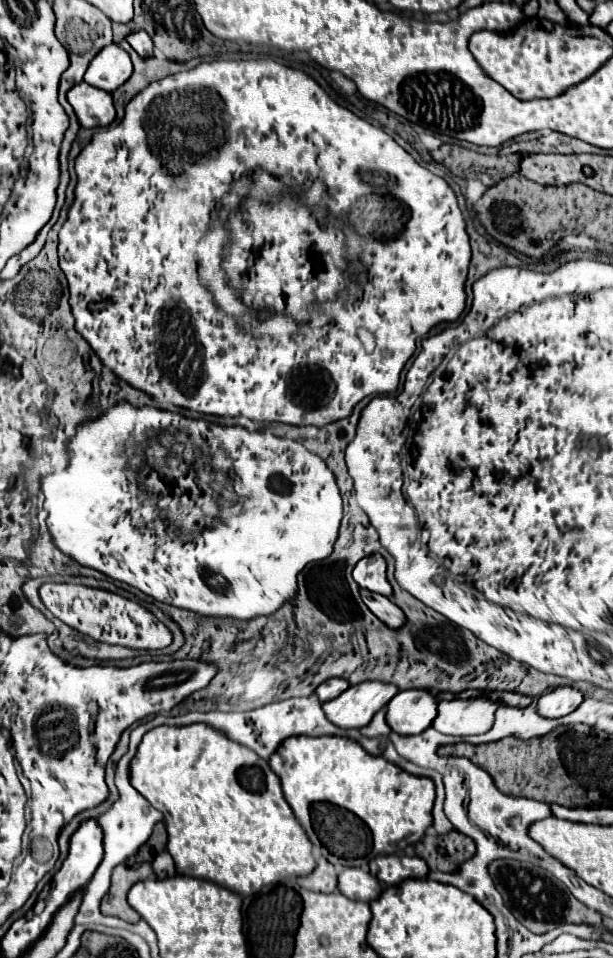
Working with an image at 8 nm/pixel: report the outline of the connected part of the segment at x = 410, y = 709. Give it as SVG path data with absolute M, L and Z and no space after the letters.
M409 689L399 691L387 703L387 725L399 735L417 735L435 719L437 699L429 691Z

